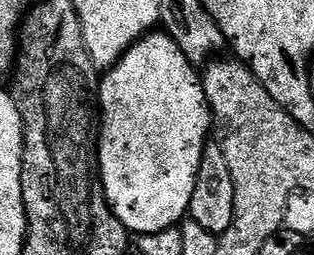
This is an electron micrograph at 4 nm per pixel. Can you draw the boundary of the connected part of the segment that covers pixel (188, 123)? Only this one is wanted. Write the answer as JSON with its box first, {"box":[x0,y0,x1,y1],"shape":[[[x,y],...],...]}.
{"box":[96,32,212,236],"shape":[[[151,32],[115,66],[109,67],[101,79],[100,90],[96,93],[100,107],[96,170],[114,217],[122,221],[134,236],[177,227],[189,215],[196,176],[212,130],[210,105],[206,103],[206,93],[195,63],[186,59],[184,52],[180,52],[178,45],[166,33]]]}

